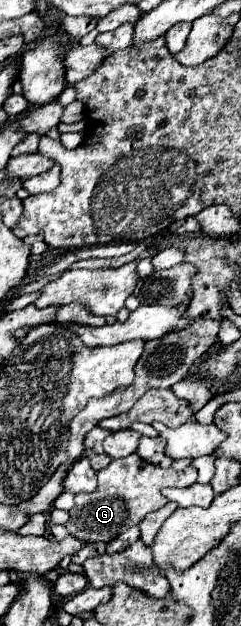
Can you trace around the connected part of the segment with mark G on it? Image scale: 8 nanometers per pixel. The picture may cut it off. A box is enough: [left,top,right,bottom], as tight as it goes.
[66,453,196,541]

